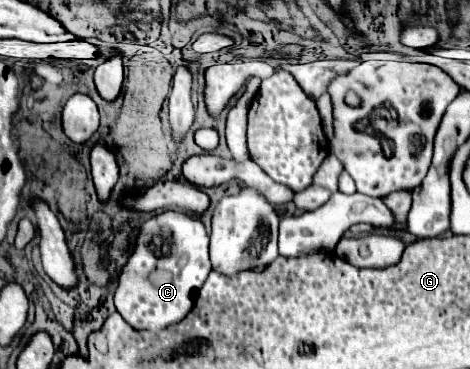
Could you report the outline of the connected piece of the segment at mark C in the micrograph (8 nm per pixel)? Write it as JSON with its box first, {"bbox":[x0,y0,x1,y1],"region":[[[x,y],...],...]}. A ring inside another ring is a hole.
{"bbox":[115,210,209,330],"region":[[[177,210],[155,214],[139,226],[131,256],[121,268],[115,308],[137,330],[161,330],[189,314],[209,272],[209,234],[203,222],[197,216]]]}

